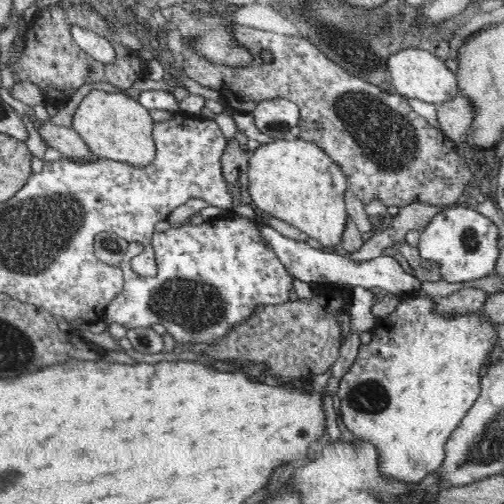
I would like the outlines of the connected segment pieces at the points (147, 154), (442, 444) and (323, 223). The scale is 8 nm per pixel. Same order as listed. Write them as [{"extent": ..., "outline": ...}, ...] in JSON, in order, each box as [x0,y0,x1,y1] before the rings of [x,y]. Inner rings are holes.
[{"extent":[74,92,156,166],"outline":[[[92,92],[74,118],[74,130],[82,136],[96,158],[110,158],[112,162],[126,162],[130,166],[150,166],[156,158],[156,144],[152,138],[152,114],[138,100],[122,94]]]},{"extent":[340,298,496,482],"outline":[[[410,298],[412,300],[406,300],[396,316],[374,326],[374,344],[364,346],[362,356],[354,362],[352,374],[348,374],[340,386],[344,432],[370,442],[378,452],[382,478],[398,482],[422,482],[428,474],[438,472],[438,468],[446,464],[446,440],[476,404],[486,352],[496,346],[494,330],[484,326],[480,316],[460,322],[442,322],[442,318],[434,316],[434,304],[430,300]]]},{"extent":[248,140,352,254],"outline":[[[308,140],[296,142],[274,142],[270,146],[260,146],[254,158],[248,160],[248,182],[252,200],[266,216],[276,216],[282,222],[298,228],[308,238],[320,244],[326,254],[340,254],[344,246],[344,232],[348,224],[346,194],[352,192],[350,178],[320,146]]]}]

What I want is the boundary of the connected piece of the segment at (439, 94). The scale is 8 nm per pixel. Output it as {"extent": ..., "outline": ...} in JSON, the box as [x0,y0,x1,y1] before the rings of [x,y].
{"extent":[388,50,458,104],"outline":[[[406,50],[402,54],[396,54],[388,60],[392,82],[398,88],[398,92],[404,98],[416,98],[428,104],[446,104],[452,102],[458,96],[458,80],[452,74],[452,70],[446,66],[446,62],[438,60],[436,56],[424,52],[424,50]]]}

